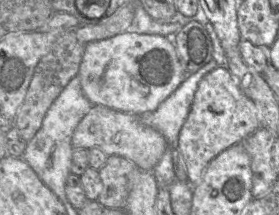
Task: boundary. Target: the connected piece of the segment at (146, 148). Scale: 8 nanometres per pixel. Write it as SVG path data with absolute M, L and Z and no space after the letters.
M92 105L74 130L72 146L74 149L99 148L107 156L127 158L141 170L153 172L169 145L159 131L142 123L139 115L120 112L103 105Z

